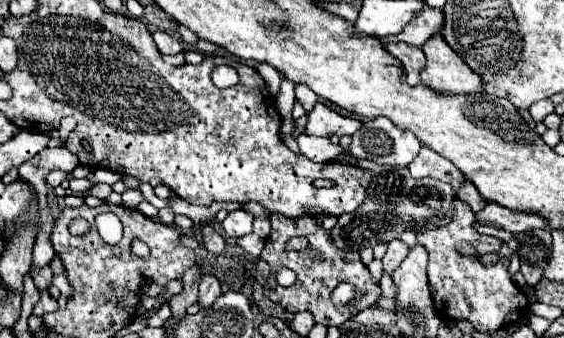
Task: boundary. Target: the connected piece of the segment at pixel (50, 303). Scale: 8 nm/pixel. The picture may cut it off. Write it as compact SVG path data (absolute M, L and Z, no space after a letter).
M41 290L41 298L39 298L39 302L35 304L35 308L33 308L33 314L37 314L37 316L43 316L43 314L47 314L47 312L53 312L53 310L57 310L59 308L59 304L57 304L57 300L47 292L47 290Z

